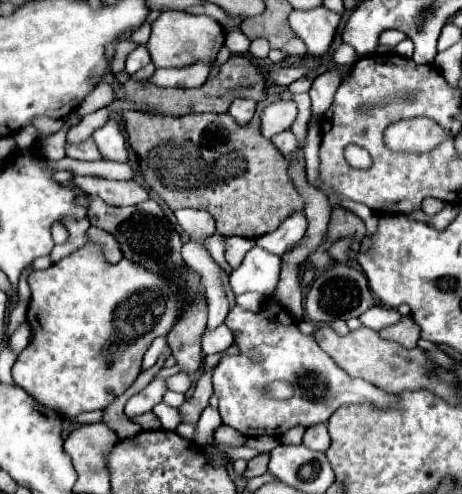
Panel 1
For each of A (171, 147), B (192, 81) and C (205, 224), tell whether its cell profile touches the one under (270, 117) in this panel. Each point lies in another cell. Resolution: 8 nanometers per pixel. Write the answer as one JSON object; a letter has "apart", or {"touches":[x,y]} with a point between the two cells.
{"A":{"touches":[260,121]},"B":"apart","C":"apart"}

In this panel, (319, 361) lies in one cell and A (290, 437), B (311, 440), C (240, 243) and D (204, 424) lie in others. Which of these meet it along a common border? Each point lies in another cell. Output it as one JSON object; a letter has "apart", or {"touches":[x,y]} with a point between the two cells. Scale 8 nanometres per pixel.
{"A":{"touches":[296,425]},"B":{"touches":[316,423]},"C":"apart","D":{"touches":[220,415]}}

